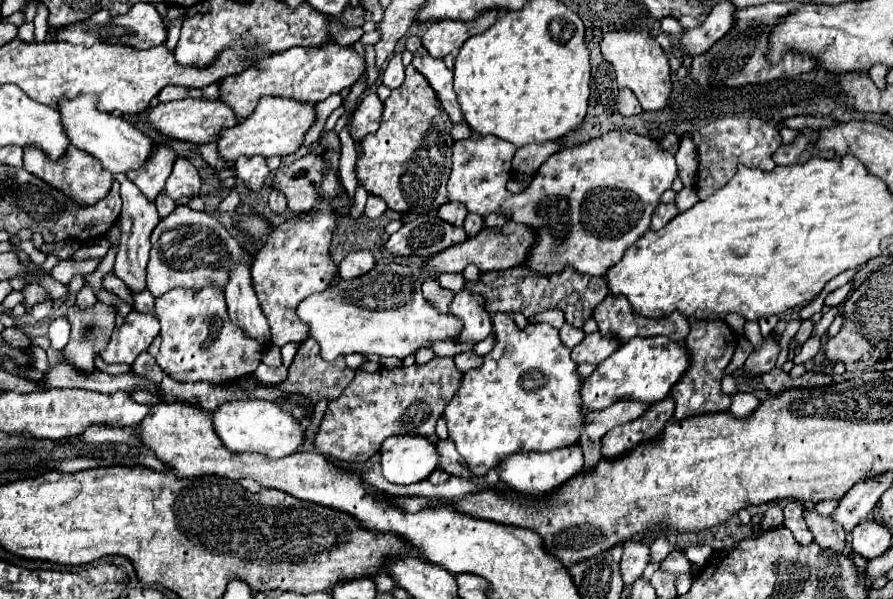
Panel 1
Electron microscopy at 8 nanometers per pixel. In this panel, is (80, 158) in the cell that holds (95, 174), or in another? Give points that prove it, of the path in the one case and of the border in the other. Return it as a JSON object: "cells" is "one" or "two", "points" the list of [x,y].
{"cells":"one","points":[[90,165]]}

